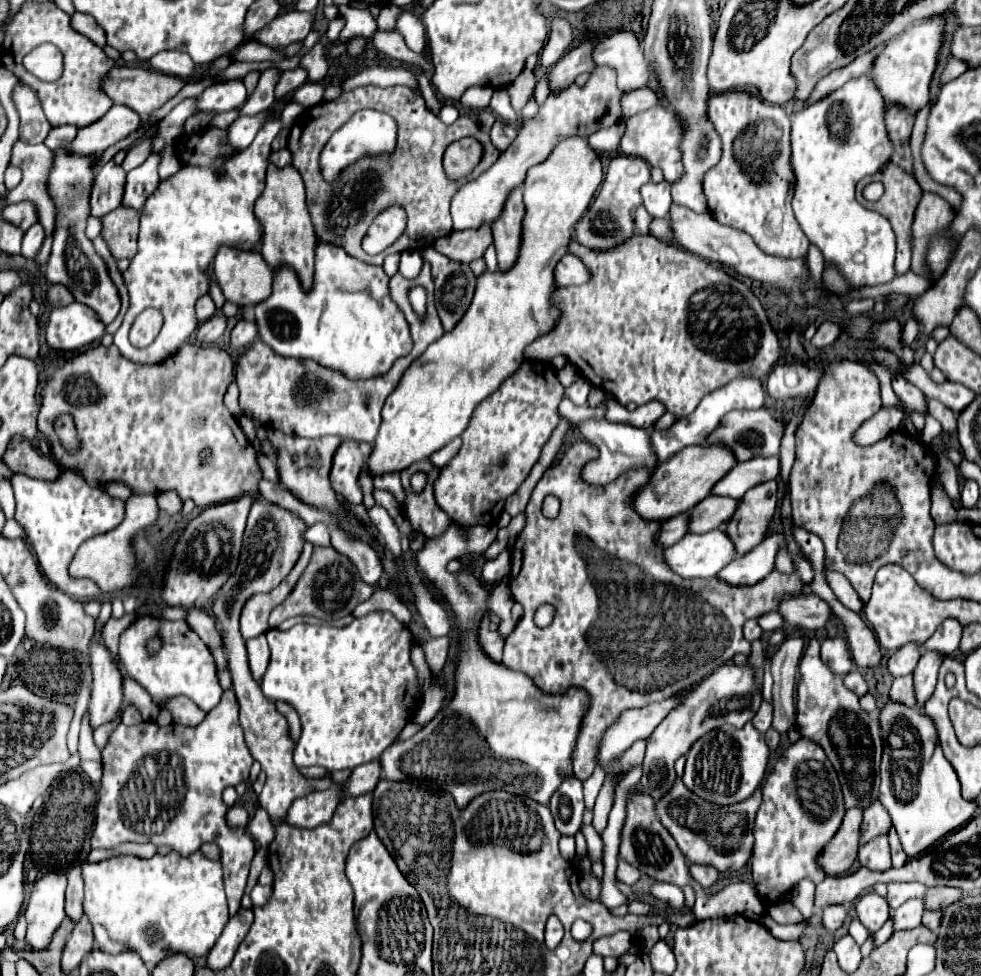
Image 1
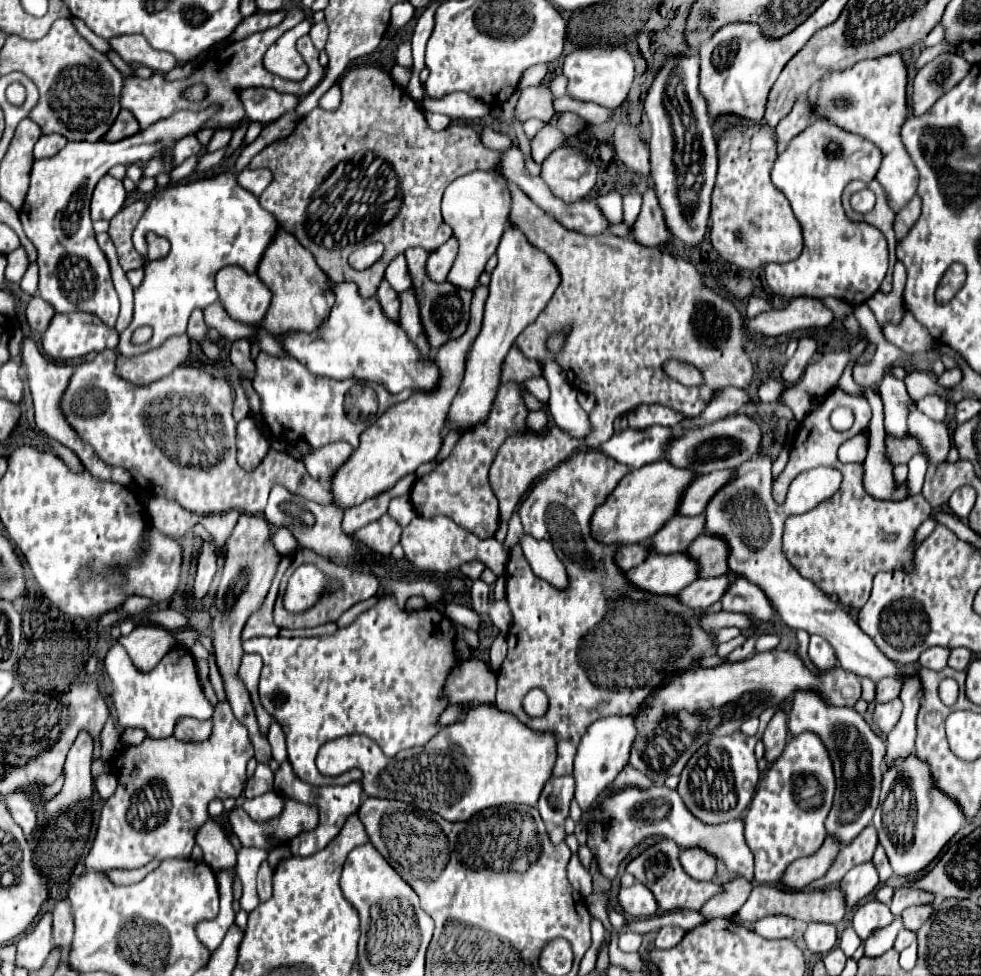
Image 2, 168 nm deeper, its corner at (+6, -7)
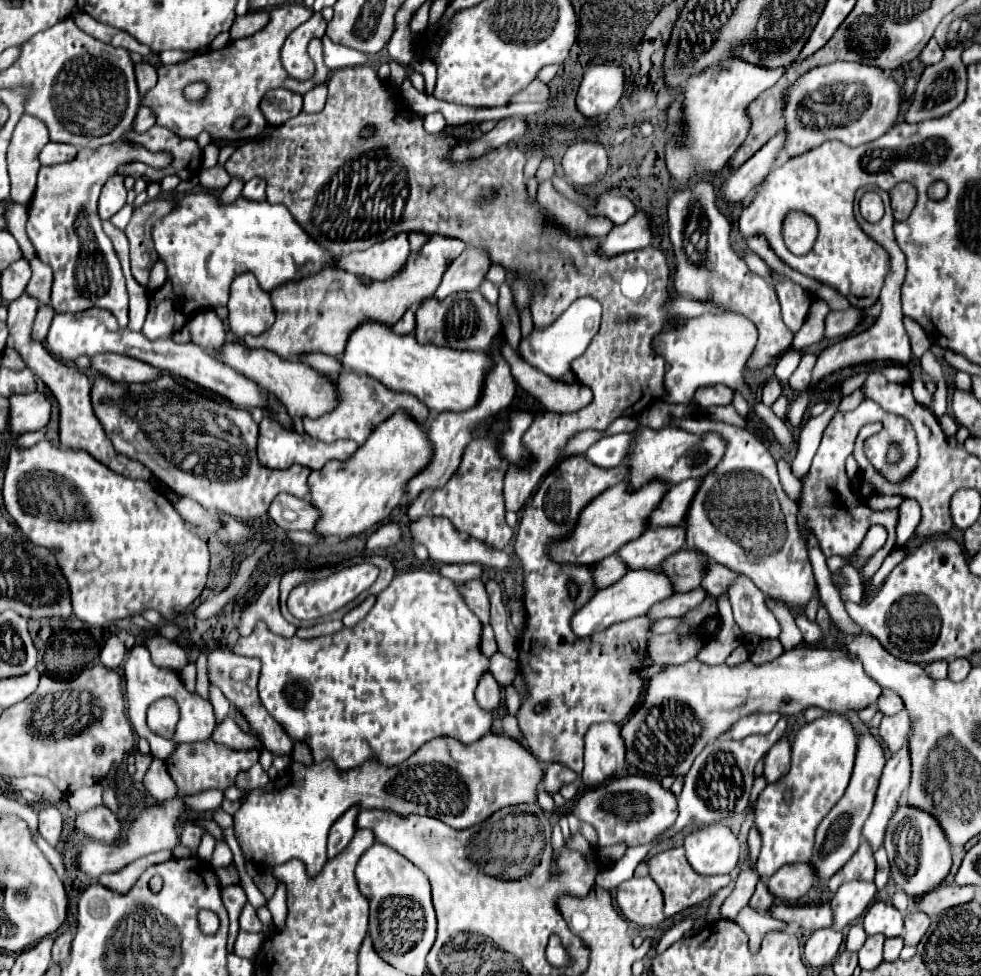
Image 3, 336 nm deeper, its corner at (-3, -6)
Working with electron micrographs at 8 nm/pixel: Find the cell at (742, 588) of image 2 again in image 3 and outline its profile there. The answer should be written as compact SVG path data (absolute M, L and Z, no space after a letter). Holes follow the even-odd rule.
M710 561L710 569L702 581L702 587L708 589L708 593L712 593L714 597L720 597L724 593L728 593L730 583L734 583L740 575L724 565L718 565L714 561Z

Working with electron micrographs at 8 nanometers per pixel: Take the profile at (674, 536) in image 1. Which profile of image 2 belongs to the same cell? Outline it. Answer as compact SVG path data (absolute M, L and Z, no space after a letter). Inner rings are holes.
M633 544L633 546L621 546L615 552L615 564L625 572L635 566L639 566L647 558L649 550L645 544Z

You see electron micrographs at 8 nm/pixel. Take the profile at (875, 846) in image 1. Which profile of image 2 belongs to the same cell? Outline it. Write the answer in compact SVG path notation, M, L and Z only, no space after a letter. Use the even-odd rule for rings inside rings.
M871 862L855 866L853 870L849 870L845 874L845 878L839 882L839 888L843 890L847 908L853 908L859 900L863 900L867 894L871 894L877 884L879 884L877 870Z

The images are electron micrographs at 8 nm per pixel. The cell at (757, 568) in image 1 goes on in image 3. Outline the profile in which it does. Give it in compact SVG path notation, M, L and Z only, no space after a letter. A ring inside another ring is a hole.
M698 587L698 589L692 589L688 593L674 593L672 597L656 603L648 615L650 619L664 619L664 617L680 617L680 615L686 615L688 611L696 609L698 605L704 603L706 599L706 589L704 587Z

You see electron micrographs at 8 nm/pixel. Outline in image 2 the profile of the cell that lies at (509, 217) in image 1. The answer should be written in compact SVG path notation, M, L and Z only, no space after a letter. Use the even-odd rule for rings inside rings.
M507 226L497 248L497 258L499 264L491 274L481 332L465 358L463 382L447 414L449 428L461 430L461 434L471 432L475 426L487 420L497 396L497 388L501 384L501 364L509 348L513 346L519 332L539 316L539 312L543 310L543 306L547 306L551 294L559 286L559 272L555 264L547 258L547 254L531 246L515 226Z

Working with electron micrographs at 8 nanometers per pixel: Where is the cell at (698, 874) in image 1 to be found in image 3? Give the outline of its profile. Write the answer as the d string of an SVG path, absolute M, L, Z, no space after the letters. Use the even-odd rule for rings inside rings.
M716 823L684 839L686 859L700 875L726 875L738 863L740 845L728 825Z

